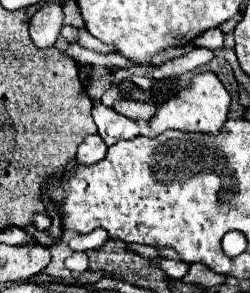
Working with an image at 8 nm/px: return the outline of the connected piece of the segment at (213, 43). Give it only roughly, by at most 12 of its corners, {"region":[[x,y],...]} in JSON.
{"region":[[219,28],[205,30],[193,44],[209,50],[223,46]]}

